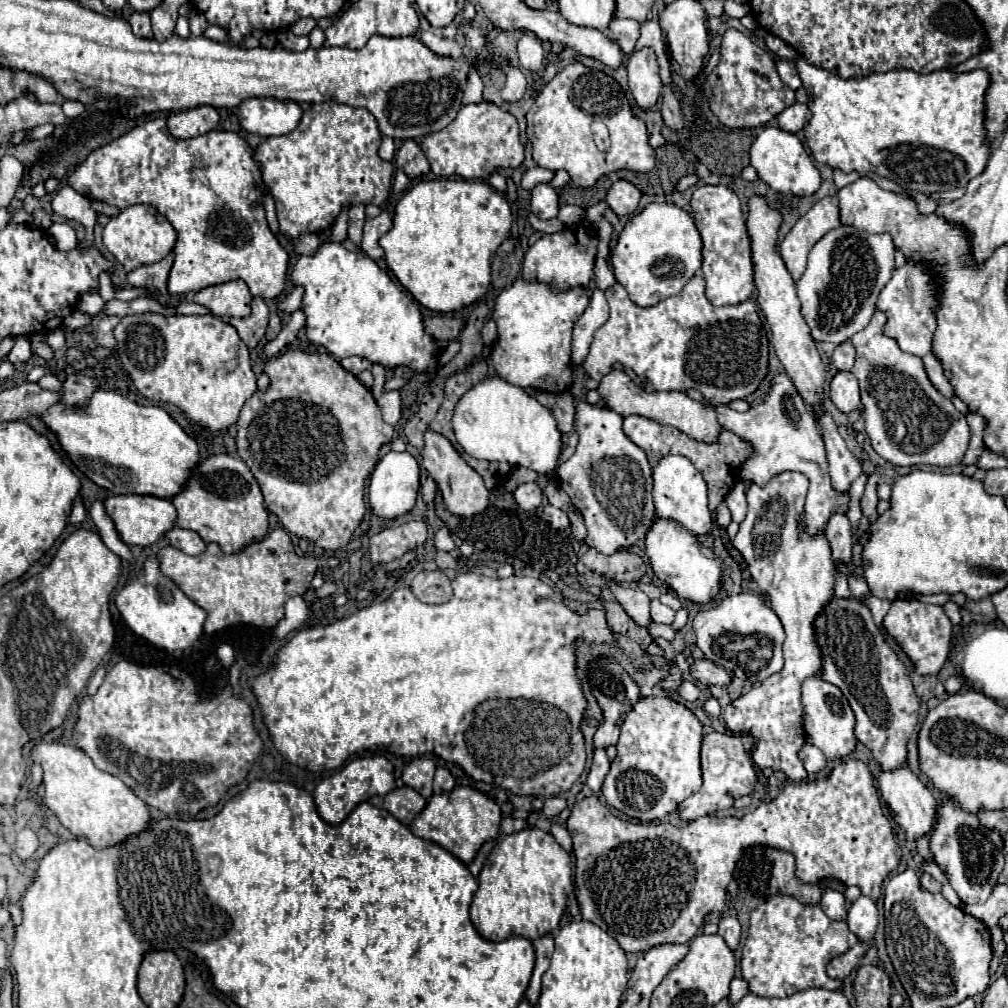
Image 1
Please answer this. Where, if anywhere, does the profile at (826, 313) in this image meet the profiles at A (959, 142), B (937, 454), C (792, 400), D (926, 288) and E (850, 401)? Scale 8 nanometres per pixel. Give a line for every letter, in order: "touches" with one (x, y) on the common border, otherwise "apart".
A: apart
B: touches (864, 326)
C: apart
D: touches (883, 287)
E: apart

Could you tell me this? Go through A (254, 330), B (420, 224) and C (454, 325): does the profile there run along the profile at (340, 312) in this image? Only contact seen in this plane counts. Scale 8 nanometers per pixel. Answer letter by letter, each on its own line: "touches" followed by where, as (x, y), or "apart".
A: apart
B: touches (398, 283)
C: touches (426, 331)

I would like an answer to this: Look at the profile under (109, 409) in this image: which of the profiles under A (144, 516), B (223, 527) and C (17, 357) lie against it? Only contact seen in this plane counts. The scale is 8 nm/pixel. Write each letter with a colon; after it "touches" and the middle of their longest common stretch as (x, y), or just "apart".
A: touches (142, 494)
B: touches (186, 480)
C: apart

